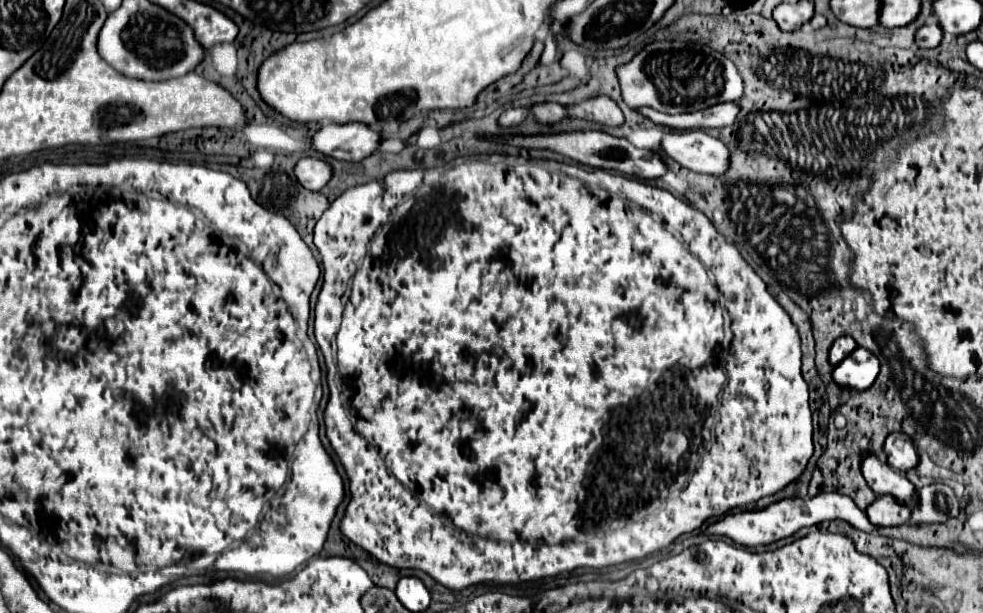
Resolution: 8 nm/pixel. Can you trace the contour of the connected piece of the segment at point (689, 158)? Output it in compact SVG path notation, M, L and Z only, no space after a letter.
M695 129L665 133L661 139L661 151L697 173L721 175L729 163L729 151L723 141Z

